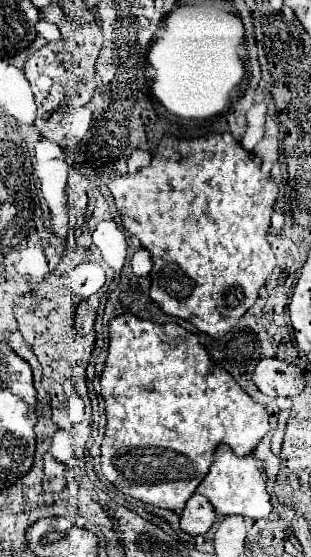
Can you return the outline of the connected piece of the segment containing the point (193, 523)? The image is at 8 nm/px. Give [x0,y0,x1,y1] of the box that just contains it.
[181,494,217,536]

